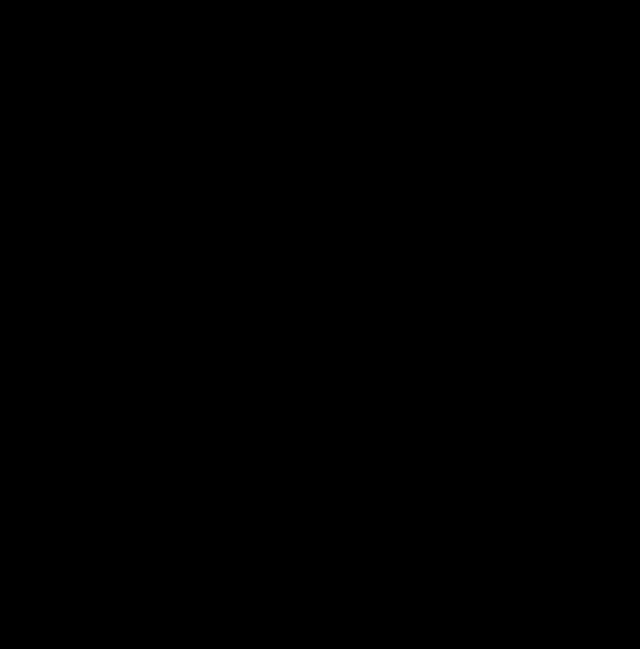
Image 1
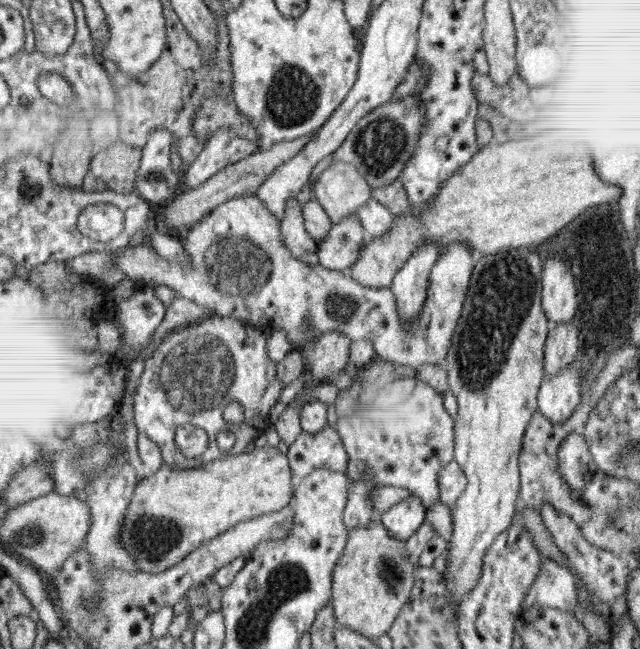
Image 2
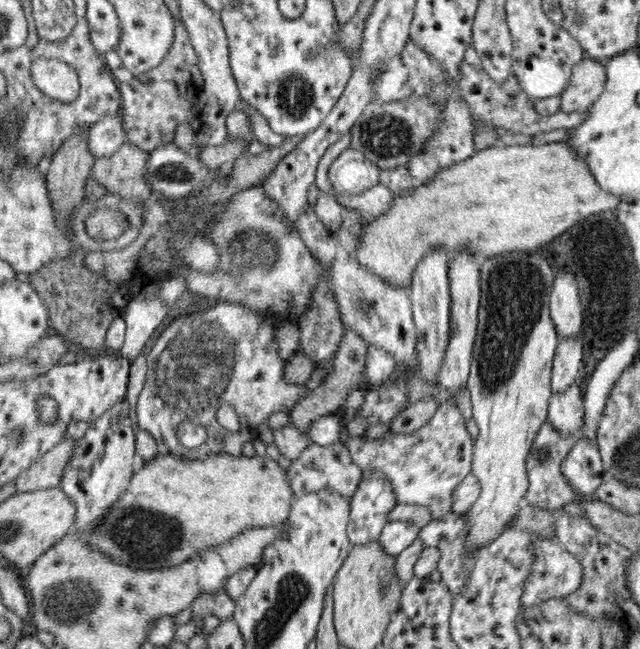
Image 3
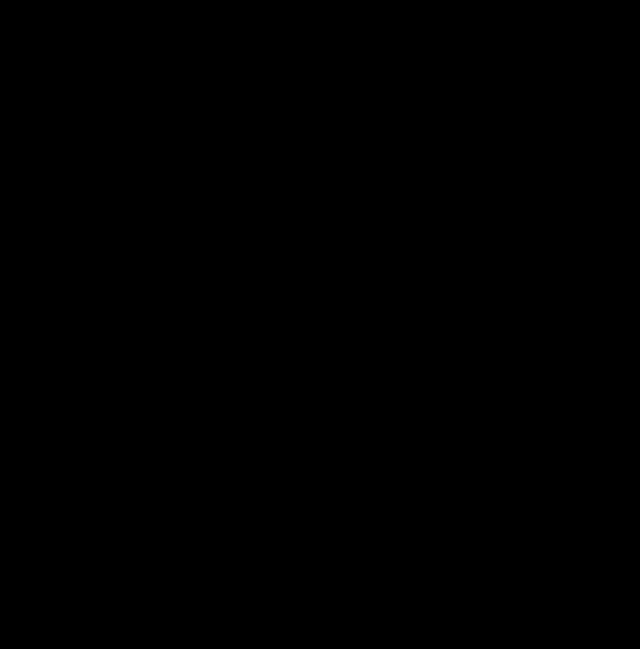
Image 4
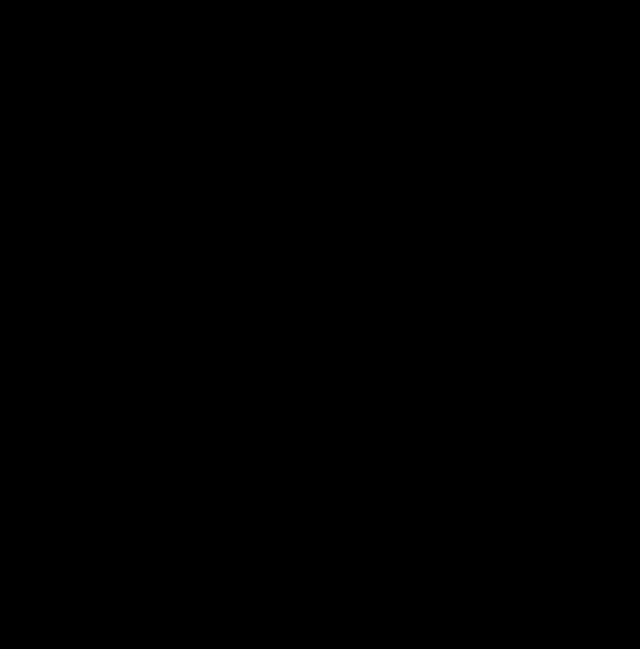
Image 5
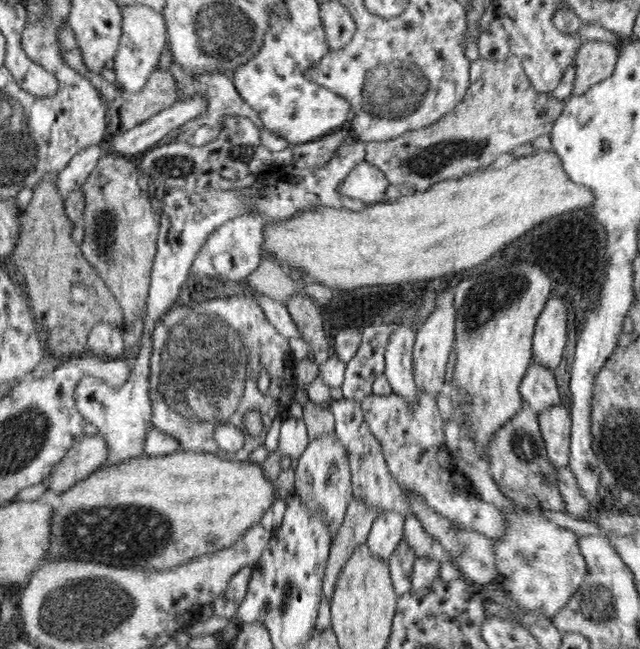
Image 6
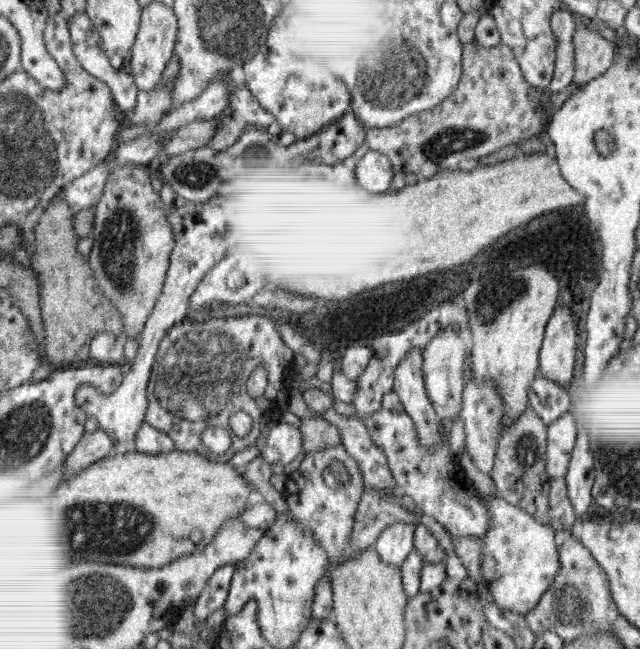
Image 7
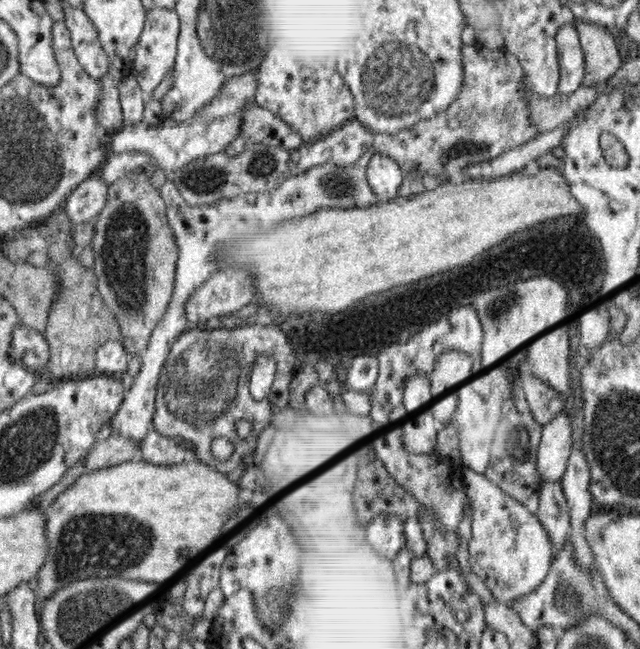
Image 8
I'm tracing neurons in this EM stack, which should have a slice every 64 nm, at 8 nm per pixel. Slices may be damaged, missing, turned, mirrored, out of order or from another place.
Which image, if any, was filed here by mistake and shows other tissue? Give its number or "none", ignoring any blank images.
none

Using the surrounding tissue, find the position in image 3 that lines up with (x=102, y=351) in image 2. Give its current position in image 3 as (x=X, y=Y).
(x=110, y=347)

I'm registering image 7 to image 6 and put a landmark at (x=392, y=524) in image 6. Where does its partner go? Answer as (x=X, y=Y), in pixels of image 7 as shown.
(x=404, y=527)

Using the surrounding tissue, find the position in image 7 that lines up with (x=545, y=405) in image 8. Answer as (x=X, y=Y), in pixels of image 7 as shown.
(x=550, y=412)

